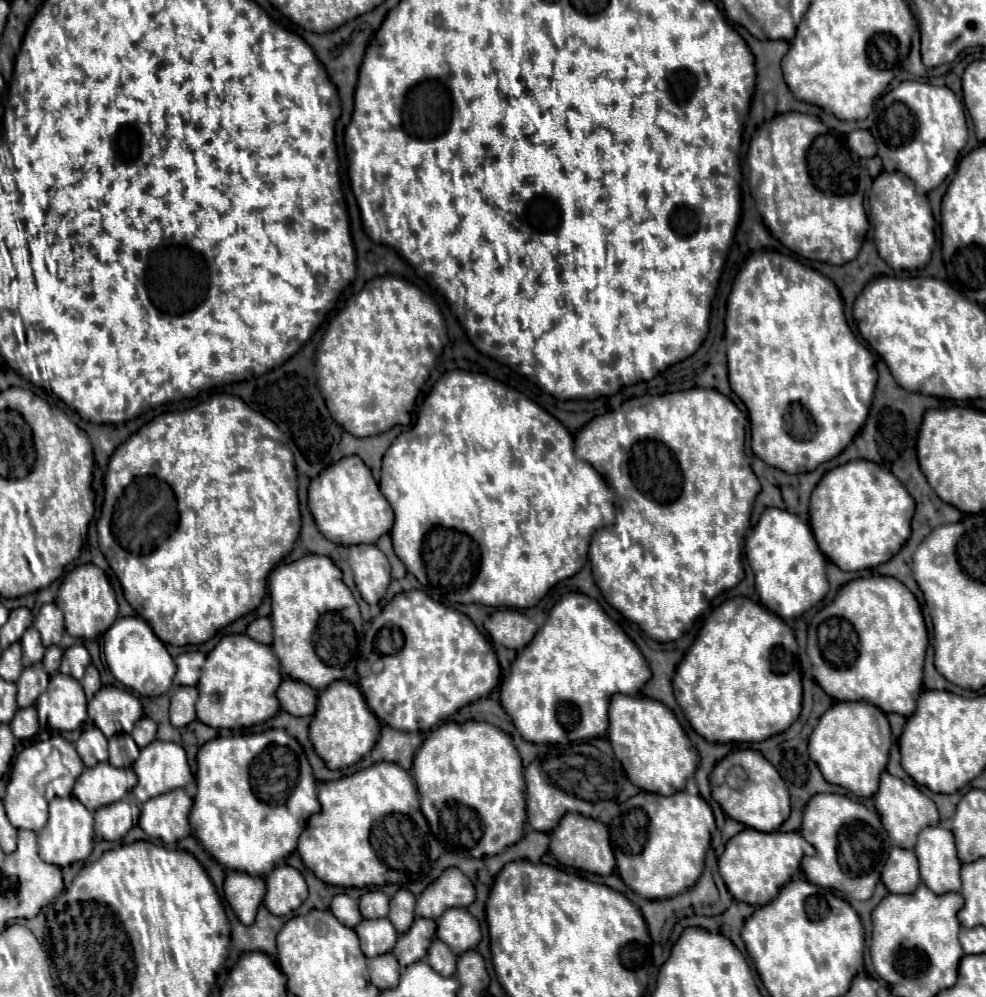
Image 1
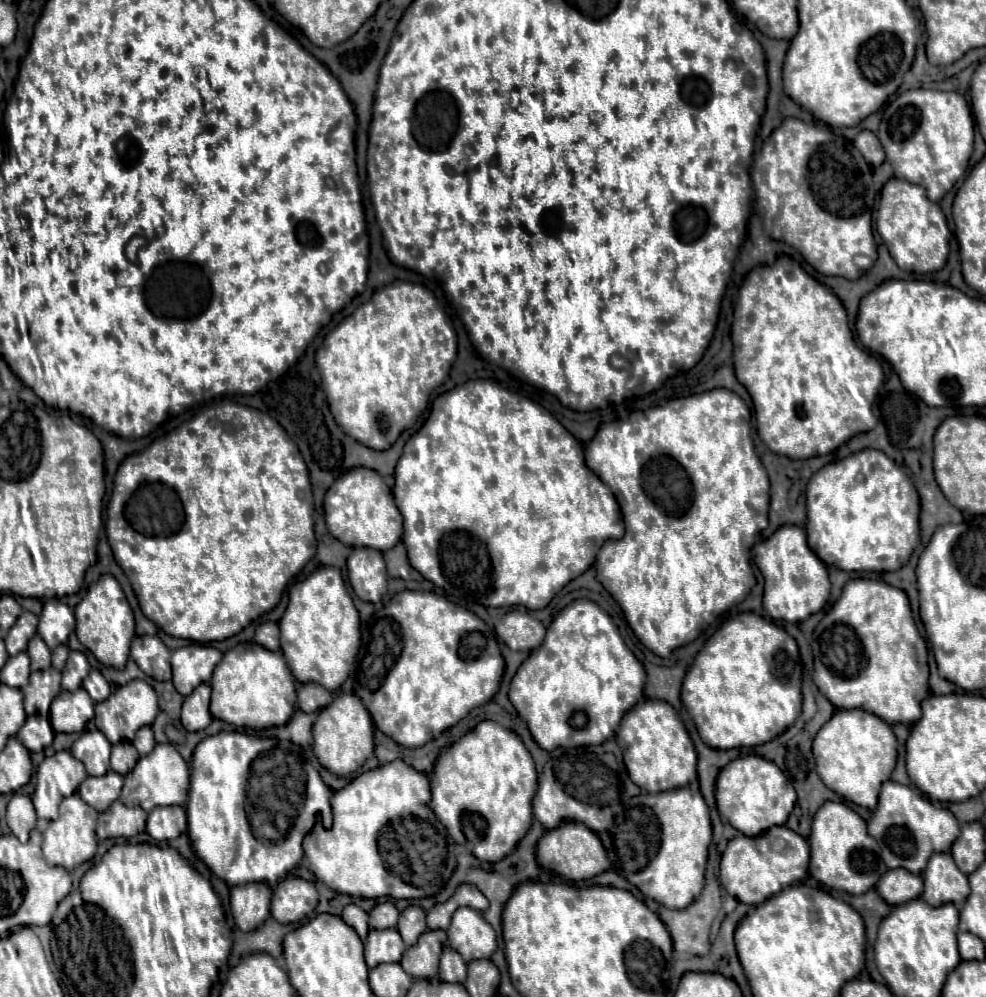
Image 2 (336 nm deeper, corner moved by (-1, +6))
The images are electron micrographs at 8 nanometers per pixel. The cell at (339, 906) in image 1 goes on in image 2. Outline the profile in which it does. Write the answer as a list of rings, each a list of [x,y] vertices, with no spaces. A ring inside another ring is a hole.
[[[346,905],[342,911],[342,919],[360,935],[360,939],[364,941],[368,935],[368,913],[364,909],[360,909],[358,905]]]

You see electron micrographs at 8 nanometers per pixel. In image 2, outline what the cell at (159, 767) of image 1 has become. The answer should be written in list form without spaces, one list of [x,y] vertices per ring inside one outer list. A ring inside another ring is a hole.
[[[158,743],[154,751],[138,761],[134,771],[126,775],[122,787],[122,803],[126,807],[142,807],[144,811],[152,811],[154,807],[170,807],[170,805],[184,805],[188,799],[188,765],[180,757],[180,753],[170,745]]]

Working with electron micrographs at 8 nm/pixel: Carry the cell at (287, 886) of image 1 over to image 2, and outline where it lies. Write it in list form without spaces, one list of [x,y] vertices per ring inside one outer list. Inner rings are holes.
[[[286,877],[278,883],[272,897],[272,917],[282,923],[300,923],[300,919],[306,919],[314,913],[318,905],[318,891],[314,883],[304,881],[300,877]]]

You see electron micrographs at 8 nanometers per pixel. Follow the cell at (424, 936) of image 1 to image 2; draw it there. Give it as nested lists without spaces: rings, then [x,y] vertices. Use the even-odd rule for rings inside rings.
[[[442,929],[426,931],[420,937],[420,941],[404,953],[404,957],[400,961],[402,969],[414,979],[422,979],[422,977],[436,979],[438,977],[438,959],[440,959],[440,953],[442,953],[442,947],[446,945],[446,941],[448,941],[446,931],[442,931]]]

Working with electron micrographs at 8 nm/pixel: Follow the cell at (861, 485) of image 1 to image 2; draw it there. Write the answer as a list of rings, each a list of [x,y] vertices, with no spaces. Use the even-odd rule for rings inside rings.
[[[862,449],[846,459],[824,465],[812,475],[806,487],[806,507],[808,521],[806,533],[810,549],[832,567],[842,571],[898,571],[904,567],[920,543],[920,495],[910,477],[882,451]]]

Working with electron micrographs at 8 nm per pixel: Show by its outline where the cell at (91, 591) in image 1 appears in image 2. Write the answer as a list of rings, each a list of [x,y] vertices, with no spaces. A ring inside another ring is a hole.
[[[102,575],[98,583],[94,583],[86,597],[76,605],[76,635],[78,641],[106,667],[124,669],[130,659],[130,639],[136,635],[134,613],[128,605],[128,599],[120,587],[120,583],[112,575]]]

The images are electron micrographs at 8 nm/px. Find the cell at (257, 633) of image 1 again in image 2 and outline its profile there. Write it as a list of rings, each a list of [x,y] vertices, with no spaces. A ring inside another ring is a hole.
[[[266,621],[266,623],[258,625],[254,641],[260,647],[266,647],[268,651],[280,651],[280,647],[278,647],[278,623]]]

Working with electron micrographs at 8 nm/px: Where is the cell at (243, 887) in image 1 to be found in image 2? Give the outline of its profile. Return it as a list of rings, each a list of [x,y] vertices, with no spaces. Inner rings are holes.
[[[246,883],[242,887],[232,887],[230,905],[238,929],[254,931],[270,917],[270,895],[272,889],[266,883]]]

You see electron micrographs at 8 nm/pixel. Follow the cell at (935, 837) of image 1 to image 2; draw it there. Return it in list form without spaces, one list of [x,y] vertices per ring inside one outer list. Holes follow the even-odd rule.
[[[950,853],[932,855],[922,877],[924,877],[922,899],[932,907],[940,907],[946,903],[962,907],[962,903],[966,903],[966,895],[970,895],[968,877],[956,867]]]

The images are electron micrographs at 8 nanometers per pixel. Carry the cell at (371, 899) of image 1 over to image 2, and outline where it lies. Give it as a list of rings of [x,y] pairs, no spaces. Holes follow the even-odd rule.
[[[390,901],[378,903],[378,905],[370,911],[370,927],[372,927],[372,929],[378,929],[378,931],[396,927],[398,915],[400,915],[400,911],[398,911]]]

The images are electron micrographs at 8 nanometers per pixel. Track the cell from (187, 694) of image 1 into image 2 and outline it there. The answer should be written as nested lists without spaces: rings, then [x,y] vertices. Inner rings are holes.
[[[210,685],[196,687],[182,705],[182,725],[186,731],[202,731],[212,723],[210,715]]]

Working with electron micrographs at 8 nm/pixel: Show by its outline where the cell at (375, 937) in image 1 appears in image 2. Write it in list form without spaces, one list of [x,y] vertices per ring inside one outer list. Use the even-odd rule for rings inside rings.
[[[370,929],[370,935],[364,941],[366,965],[370,969],[374,969],[378,963],[398,963],[398,959],[402,959],[402,951],[406,951],[406,945],[402,943],[402,937],[398,935],[396,929],[390,931]]]

